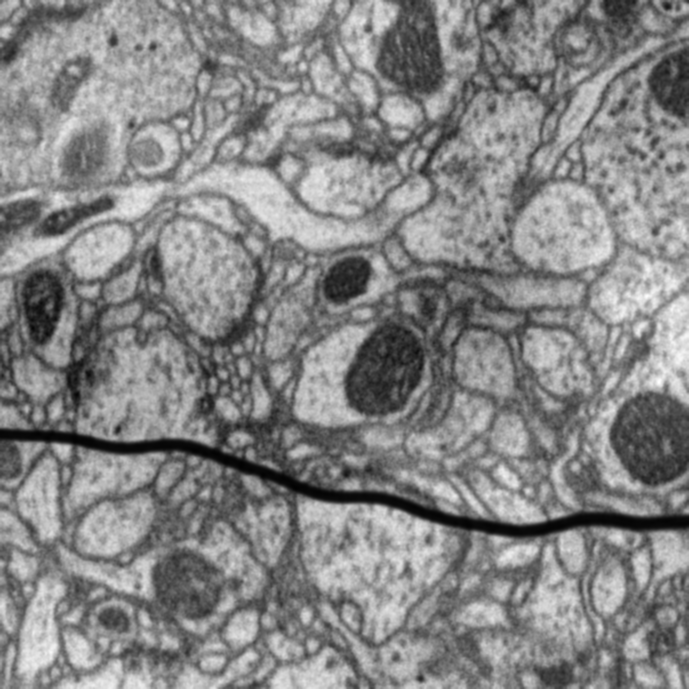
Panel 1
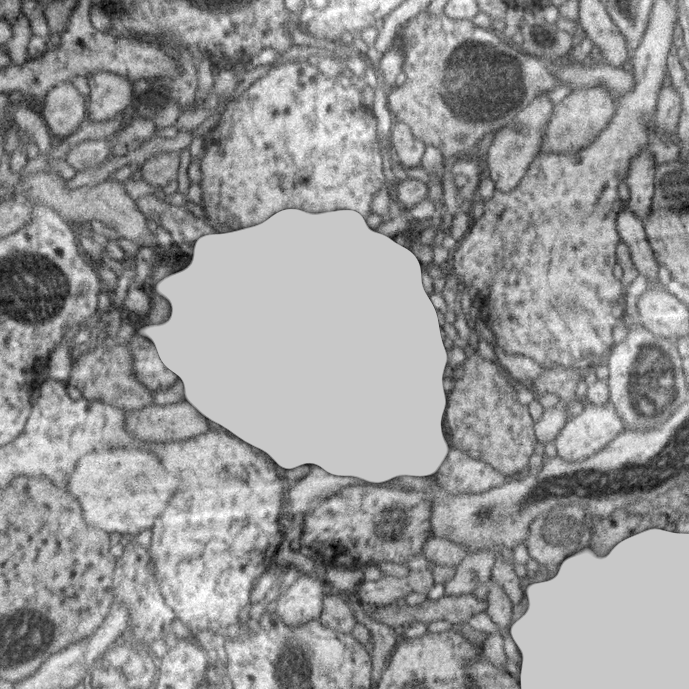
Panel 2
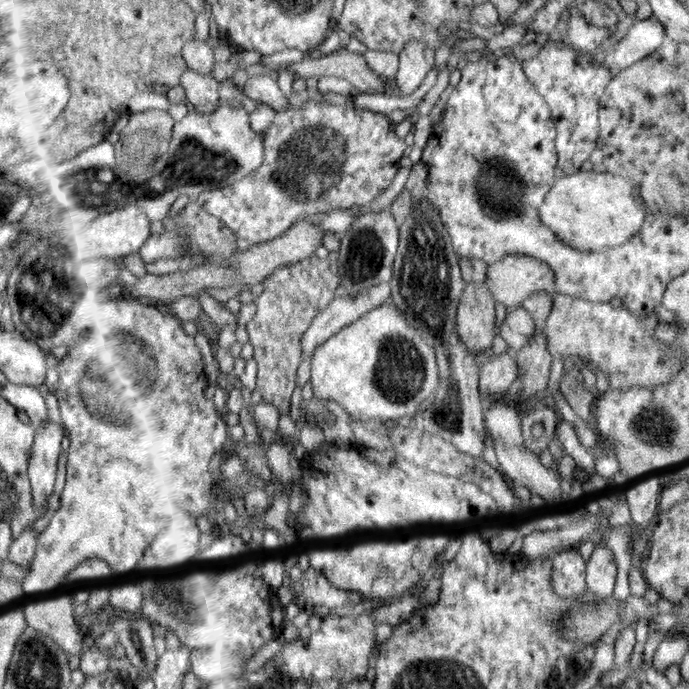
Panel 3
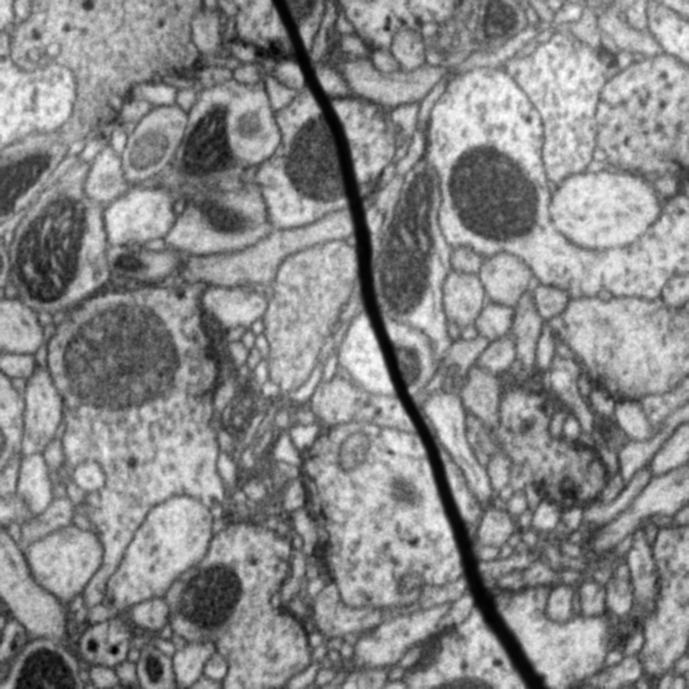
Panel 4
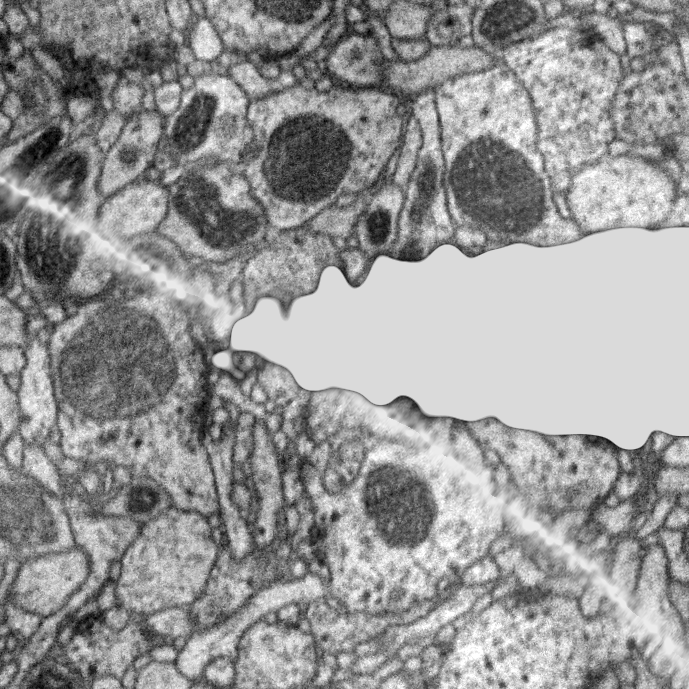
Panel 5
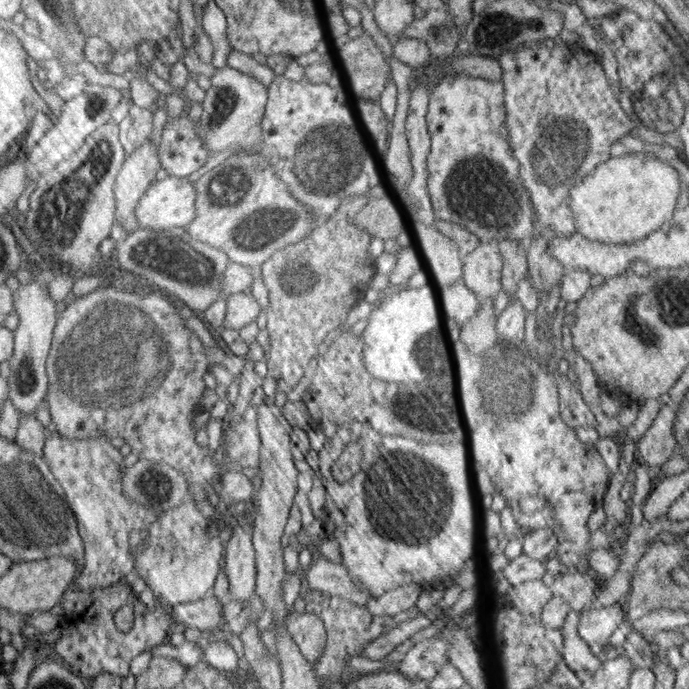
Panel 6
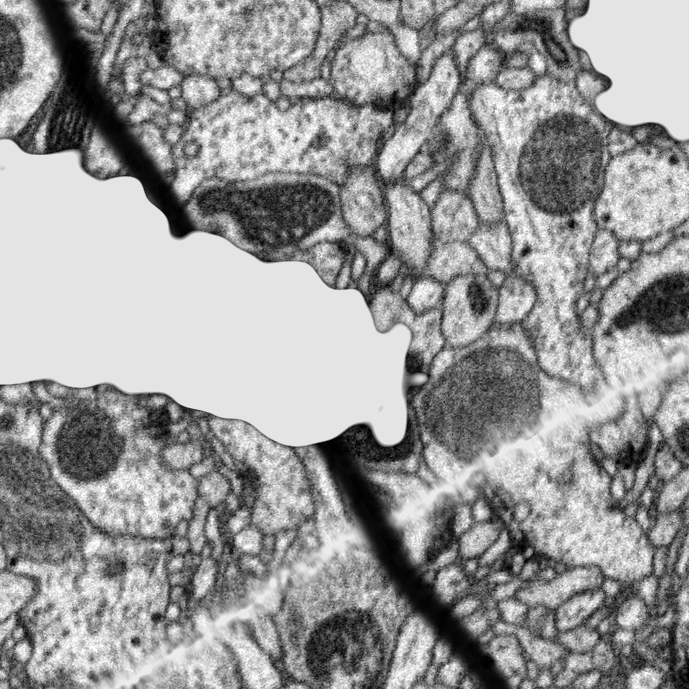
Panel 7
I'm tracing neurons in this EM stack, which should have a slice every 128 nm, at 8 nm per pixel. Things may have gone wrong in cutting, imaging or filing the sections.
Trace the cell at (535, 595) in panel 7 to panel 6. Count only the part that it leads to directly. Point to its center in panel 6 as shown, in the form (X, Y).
(579, 591)

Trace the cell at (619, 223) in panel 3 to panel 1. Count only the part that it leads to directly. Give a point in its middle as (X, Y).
(564, 227)

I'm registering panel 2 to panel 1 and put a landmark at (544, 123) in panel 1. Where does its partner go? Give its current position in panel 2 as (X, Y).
(161, 586)

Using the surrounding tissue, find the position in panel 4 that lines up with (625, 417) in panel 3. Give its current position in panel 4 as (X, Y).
(616, 417)

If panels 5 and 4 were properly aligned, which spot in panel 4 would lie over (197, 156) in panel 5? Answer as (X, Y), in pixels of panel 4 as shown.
(219, 155)

